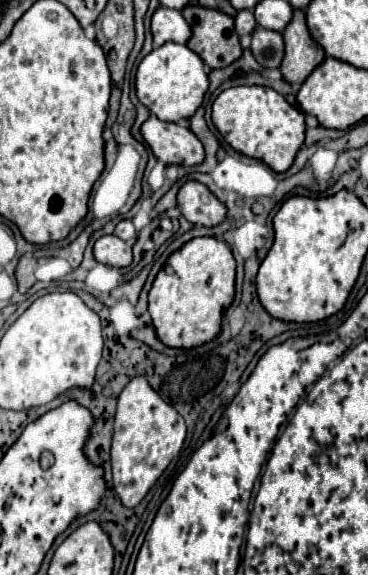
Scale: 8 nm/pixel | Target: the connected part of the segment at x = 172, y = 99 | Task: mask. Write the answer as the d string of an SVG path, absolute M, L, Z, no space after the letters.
M167 42L141 60L135 86L139 100L153 116L165 122L179 122L183 118L191 118L203 104L205 92L209 90L209 76L199 54L191 52L191 48L185 44Z

